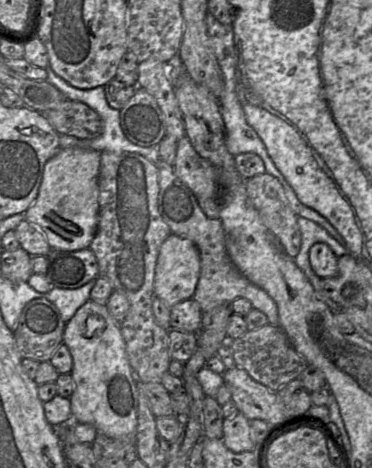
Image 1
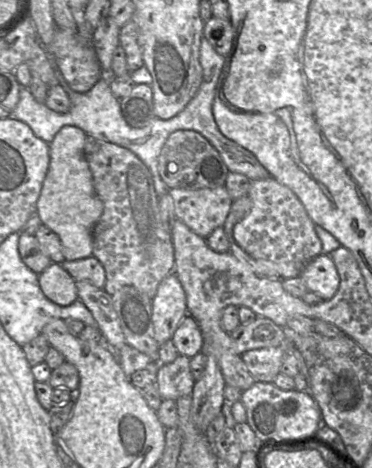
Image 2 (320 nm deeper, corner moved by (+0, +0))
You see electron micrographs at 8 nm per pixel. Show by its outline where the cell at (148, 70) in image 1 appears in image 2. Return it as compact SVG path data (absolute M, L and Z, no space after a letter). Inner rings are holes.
M177 130L166 140L159 155L159 173L169 189L213 189L226 184L230 171L218 150L202 134L193 130Z

